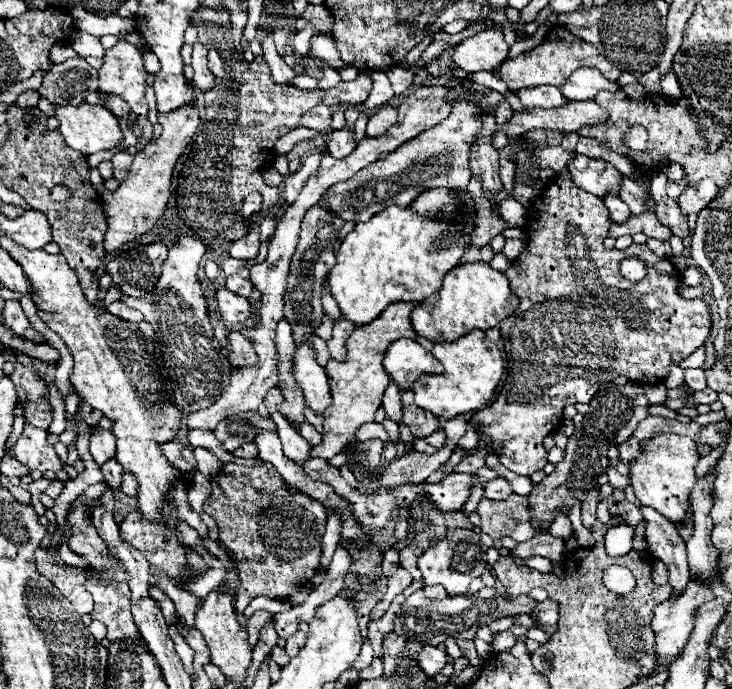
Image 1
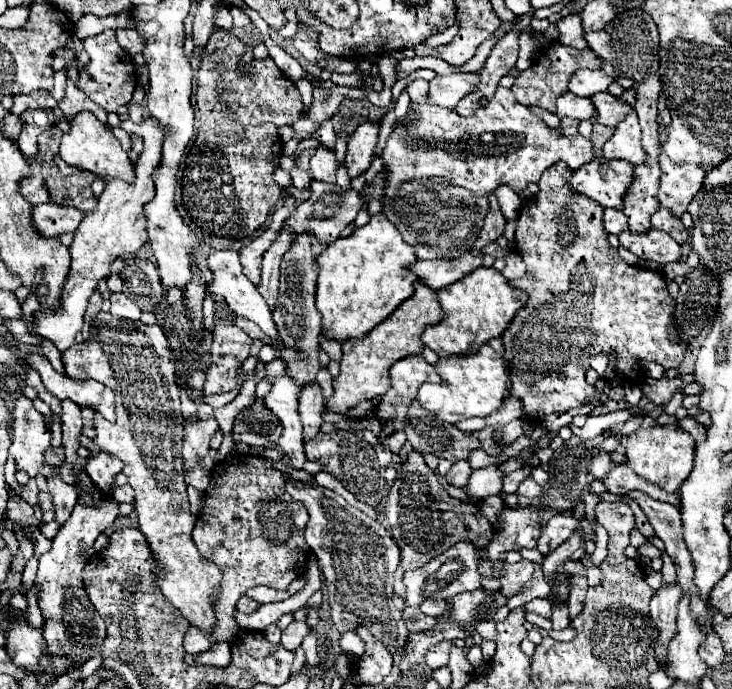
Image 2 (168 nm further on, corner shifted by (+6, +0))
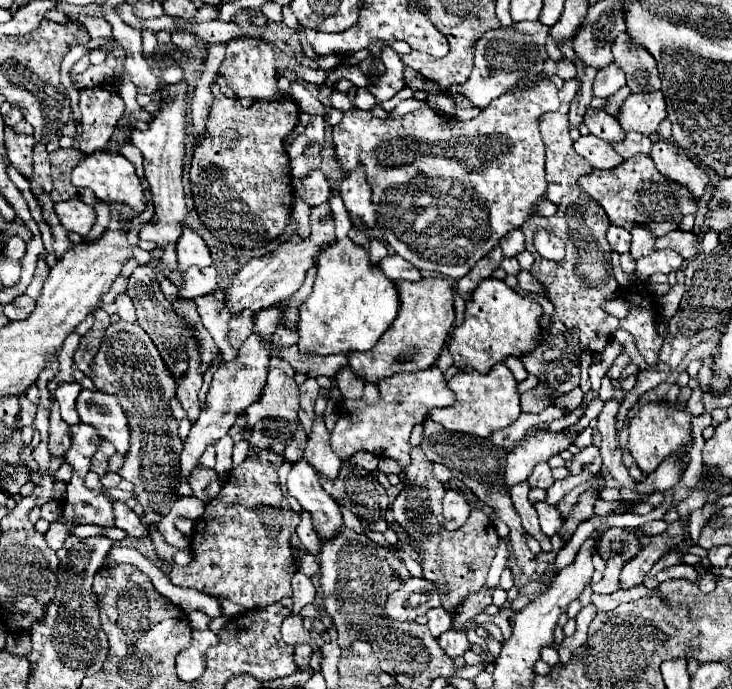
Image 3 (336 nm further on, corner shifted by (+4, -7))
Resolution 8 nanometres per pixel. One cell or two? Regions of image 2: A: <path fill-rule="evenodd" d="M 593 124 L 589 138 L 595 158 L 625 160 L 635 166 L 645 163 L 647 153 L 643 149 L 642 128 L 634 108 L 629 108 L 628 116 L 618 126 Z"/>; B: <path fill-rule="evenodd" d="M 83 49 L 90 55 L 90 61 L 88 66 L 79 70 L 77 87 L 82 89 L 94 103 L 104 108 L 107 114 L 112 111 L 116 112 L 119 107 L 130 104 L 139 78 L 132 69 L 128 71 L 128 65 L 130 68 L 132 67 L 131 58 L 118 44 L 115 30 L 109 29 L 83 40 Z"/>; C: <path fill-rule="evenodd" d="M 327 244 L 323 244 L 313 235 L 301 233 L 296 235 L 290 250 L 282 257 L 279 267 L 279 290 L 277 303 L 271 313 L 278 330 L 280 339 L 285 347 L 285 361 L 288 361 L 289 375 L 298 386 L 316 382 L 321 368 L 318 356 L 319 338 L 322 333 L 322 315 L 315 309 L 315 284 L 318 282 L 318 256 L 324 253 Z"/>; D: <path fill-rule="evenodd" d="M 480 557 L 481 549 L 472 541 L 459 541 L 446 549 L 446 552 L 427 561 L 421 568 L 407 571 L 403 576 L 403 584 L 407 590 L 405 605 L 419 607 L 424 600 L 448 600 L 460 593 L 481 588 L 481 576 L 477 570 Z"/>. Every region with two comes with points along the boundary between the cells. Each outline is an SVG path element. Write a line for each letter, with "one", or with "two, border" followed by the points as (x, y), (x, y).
A: two, border (615, 127), (613, 133), (602, 145), (601, 151), (604, 156)
B: one
C: one
D: one

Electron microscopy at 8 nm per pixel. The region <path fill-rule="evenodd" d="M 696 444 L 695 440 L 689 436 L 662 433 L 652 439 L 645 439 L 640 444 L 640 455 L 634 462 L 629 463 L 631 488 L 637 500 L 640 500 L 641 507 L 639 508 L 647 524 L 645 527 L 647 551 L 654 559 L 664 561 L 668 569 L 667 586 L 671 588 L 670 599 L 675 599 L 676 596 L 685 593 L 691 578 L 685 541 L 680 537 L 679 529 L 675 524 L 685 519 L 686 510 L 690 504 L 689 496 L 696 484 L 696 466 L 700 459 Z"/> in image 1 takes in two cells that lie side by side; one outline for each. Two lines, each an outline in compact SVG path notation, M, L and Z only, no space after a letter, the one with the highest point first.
M669 432L645 439L640 444L640 455L629 463L629 480L641 506L648 506L675 524L685 519L689 496L697 480L700 455L696 444L689 436Z
M648 506L639 507L644 520L646 520L646 541L648 552L653 558L664 561L668 569L667 586L671 588L670 599L675 599L681 593L685 593L690 573L687 560L685 541L679 535L679 529L669 518L660 515Z

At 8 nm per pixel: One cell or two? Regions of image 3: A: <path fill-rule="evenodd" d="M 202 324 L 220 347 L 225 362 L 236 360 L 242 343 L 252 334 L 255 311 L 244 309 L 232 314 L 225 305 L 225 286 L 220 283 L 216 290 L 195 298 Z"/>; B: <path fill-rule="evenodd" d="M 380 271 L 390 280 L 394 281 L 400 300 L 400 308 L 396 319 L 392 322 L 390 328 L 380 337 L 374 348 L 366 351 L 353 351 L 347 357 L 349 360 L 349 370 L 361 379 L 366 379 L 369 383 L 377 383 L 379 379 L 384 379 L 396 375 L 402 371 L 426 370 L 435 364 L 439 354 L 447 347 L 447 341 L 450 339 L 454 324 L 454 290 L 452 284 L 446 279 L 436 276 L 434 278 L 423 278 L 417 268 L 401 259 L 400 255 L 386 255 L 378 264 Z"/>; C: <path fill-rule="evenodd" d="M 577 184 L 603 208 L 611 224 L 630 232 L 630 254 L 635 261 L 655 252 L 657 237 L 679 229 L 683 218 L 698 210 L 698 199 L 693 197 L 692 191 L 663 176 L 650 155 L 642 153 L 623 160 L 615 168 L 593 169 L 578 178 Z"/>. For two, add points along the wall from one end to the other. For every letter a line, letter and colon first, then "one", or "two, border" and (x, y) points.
A: two, border (233, 314), (228, 321), (227, 337), (238, 349)
B: two, border (422, 278), (420, 277), (413, 281), (402, 279), (394, 281)
C: two, border (629, 231), (635, 224), (643, 224), (656, 237)

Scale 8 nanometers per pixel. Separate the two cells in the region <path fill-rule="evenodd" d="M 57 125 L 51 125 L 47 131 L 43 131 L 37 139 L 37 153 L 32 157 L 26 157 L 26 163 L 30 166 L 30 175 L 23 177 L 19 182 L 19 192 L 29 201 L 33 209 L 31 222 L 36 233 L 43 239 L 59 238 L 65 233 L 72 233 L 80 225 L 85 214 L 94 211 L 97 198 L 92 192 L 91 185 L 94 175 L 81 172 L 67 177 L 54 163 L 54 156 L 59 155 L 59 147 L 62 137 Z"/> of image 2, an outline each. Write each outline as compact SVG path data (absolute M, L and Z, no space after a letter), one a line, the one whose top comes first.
M52 124L47 131L43 131L38 137L36 155L25 158L26 163L30 166L30 175L20 180L19 192L32 206L53 202L60 206L73 206L85 214L91 213L97 204L97 198L91 189L94 175L92 173L81 172L67 177L60 171L58 165L54 163L54 156L59 155L59 147L63 134L60 130L57 125Z
M53 202L35 205L31 211L34 230L43 239L59 238L65 233L72 233L84 217L85 213L73 206L60 206Z

